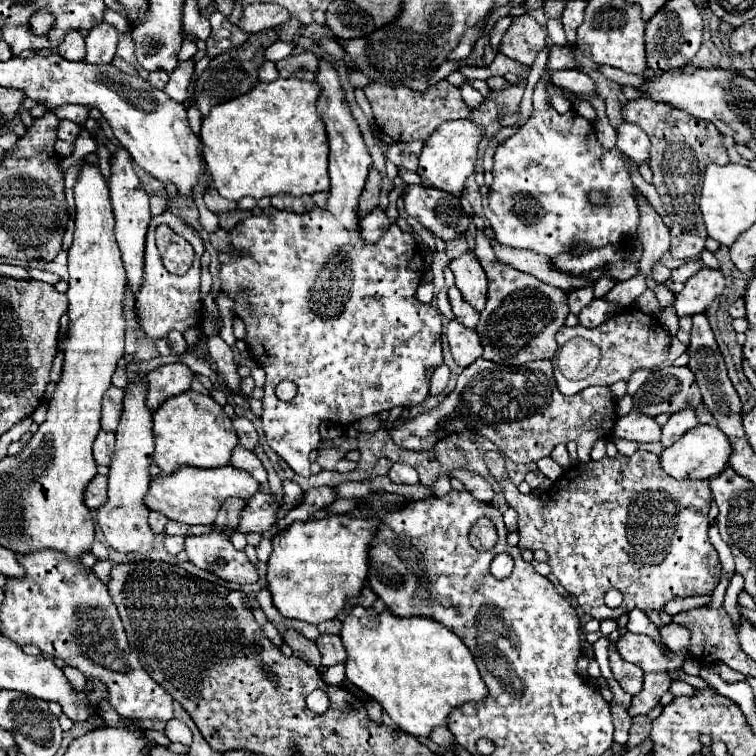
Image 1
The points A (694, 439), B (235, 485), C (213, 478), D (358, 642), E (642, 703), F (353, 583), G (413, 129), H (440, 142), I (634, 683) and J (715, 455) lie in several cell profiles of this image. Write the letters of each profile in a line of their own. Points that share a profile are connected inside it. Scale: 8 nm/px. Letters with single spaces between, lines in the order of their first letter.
A J
B C
D
E
F
G
H
I

